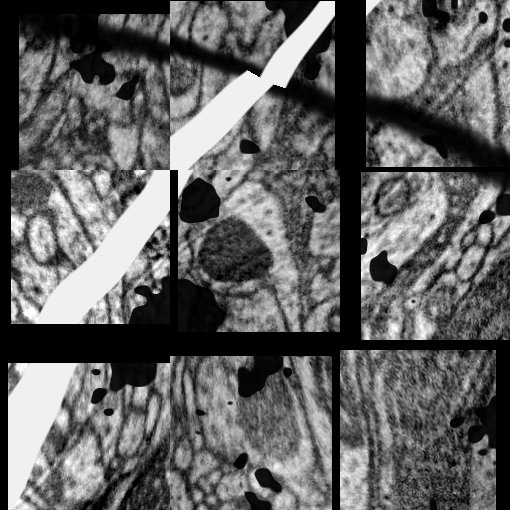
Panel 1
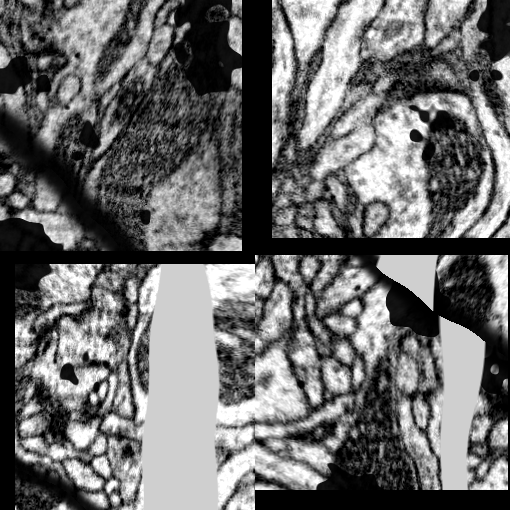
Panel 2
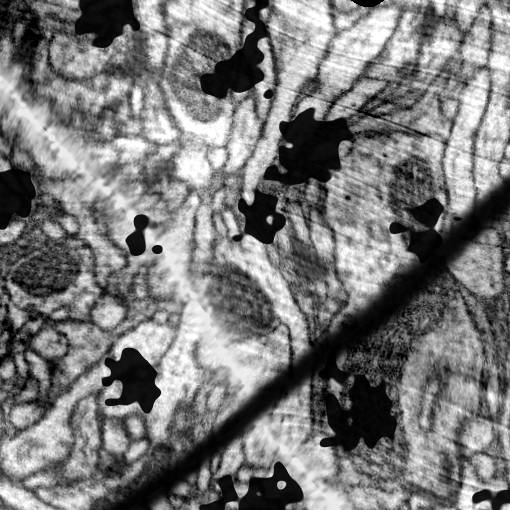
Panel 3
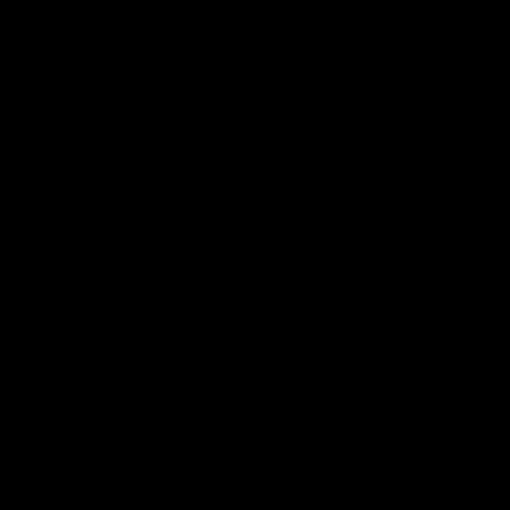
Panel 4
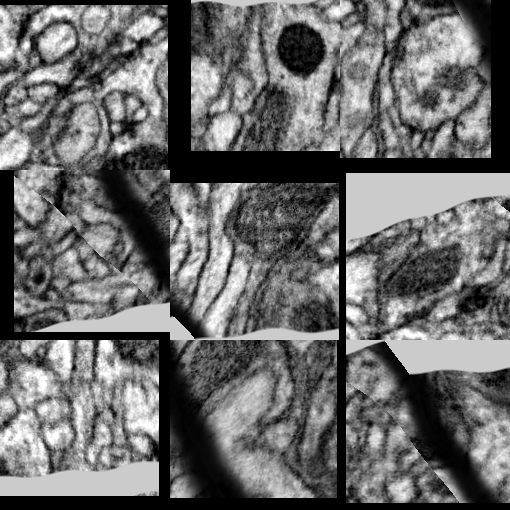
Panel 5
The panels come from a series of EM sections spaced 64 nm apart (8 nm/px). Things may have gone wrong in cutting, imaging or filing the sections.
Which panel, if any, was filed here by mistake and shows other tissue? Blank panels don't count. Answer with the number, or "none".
none

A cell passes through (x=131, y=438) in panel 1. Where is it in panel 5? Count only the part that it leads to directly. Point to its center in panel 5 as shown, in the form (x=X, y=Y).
(x=114, y=103)

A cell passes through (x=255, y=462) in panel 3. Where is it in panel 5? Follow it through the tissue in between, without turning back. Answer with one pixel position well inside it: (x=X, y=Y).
(x=472, y=121)

